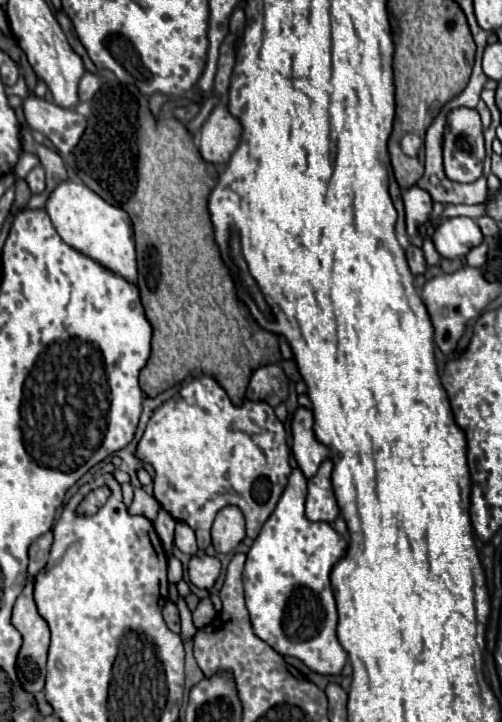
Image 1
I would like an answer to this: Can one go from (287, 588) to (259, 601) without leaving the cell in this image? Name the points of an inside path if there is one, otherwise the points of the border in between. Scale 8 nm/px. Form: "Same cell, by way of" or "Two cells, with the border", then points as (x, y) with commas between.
Same cell, by way of (260, 591)

